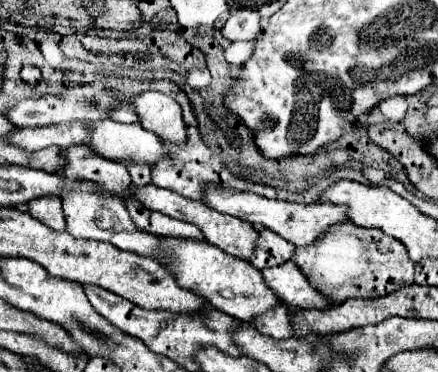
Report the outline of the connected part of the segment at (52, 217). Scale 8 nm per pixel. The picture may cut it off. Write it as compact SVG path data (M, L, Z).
M54 196L34 198L32 206L28 206L28 208L30 208L32 216L36 216L38 220L42 220L50 228L54 228L58 232L66 230L66 222L64 222L64 216L62 216L62 204L56 202Z

